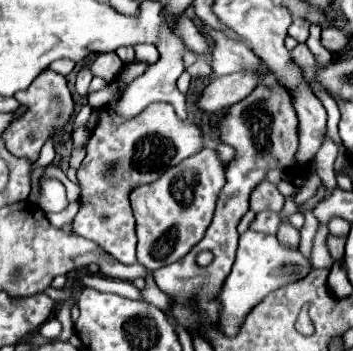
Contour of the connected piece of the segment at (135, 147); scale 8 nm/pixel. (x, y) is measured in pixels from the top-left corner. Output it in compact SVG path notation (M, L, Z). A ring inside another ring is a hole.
M129 62L119 72L119 92L115 98L99 110L99 122L89 138L87 156L77 170L77 180L81 186L81 208L73 220L75 234L93 240L105 252L115 256L119 262L135 264L135 218L129 206L129 192L135 186L155 182L169 166L179 164L183 158L199 152L203 148L201 130L191 122L181 122L167 102L149 104L139 116L121 118L117 116L119 100L125 92L125 86L147 70L147 62ZM115 162L115 170L109 172L107 164Z

